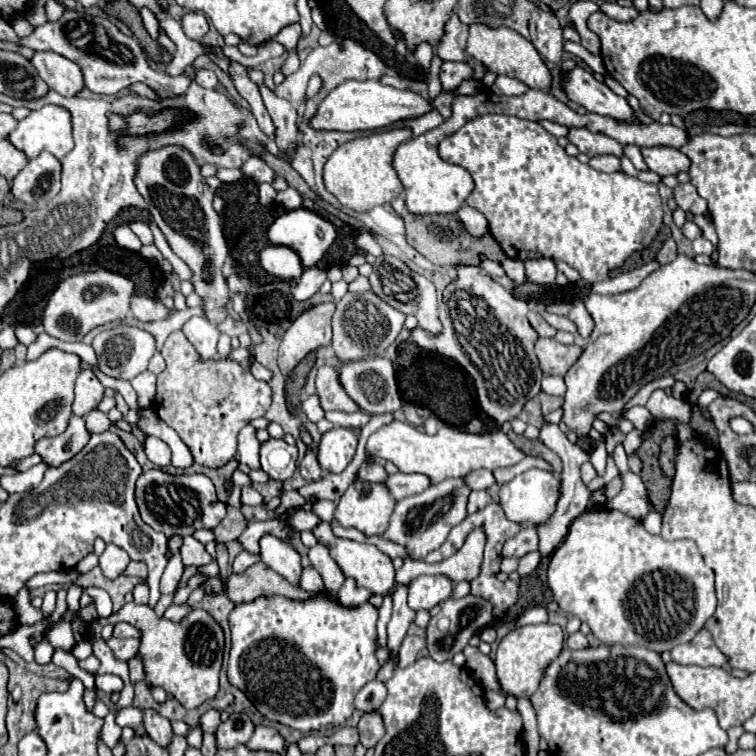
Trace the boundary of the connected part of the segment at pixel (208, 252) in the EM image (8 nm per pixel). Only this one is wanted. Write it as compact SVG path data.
M164 145L160 149L146 151L138 159L138 169L134 175L138 193L146 201L154 223L164 233L172 251L192 269L194 291L204 297L204 303L212 299L214 303L206 309L210 321L224 321L228 285L222 277L222 265L228 255L226 239L220 227L220 215L212 207L214 191L208 187L206 179L200 175L200 167L192 153L180 145Z

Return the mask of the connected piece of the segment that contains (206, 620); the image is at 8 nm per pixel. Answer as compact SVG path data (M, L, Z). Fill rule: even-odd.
M126 603L112 617L99 617L90 626L90 643L93 644L101 638L101 629L105 624L115 625L118 621L132 623L142 631L140 653L144 659L148 683L152 683L154 687L162 687L166 693L174 695L186 709L196 709L216 697L218 675L222 667L224 635L220 625L204 609L192 609L180 623L172 623L164 617L158 617L148 605Z

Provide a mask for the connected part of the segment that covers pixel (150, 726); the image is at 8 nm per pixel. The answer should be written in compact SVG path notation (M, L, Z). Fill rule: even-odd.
M144 711L144 725L152 741L156 741L160 747L166 747L172 739L170 721L164 719L158 711Z

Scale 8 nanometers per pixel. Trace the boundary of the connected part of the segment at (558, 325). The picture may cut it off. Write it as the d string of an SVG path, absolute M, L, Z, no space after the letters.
M540 311L540 315L546 319L546 323L548 323L550 327L554 327L554 329L564 329L564 331L568 331L568 333L572 333L572 335L578 335L576 325L574 325L570 319L560 317L560 315L554 315L554 313L548 313L548 311Z

